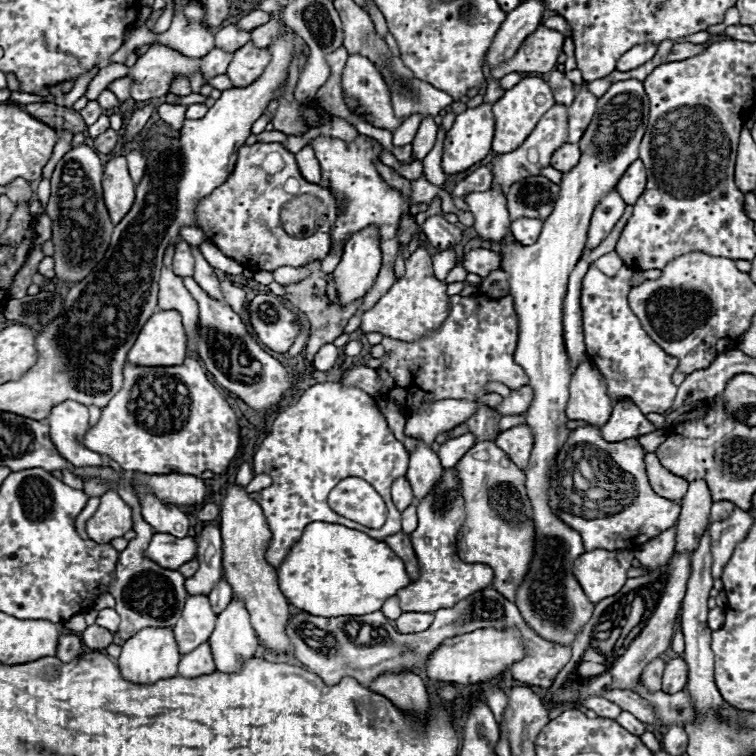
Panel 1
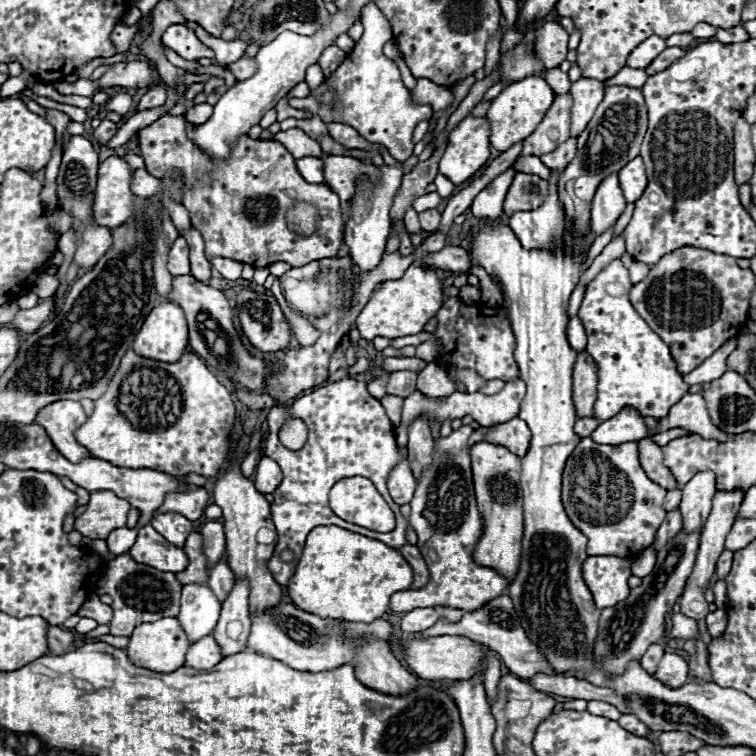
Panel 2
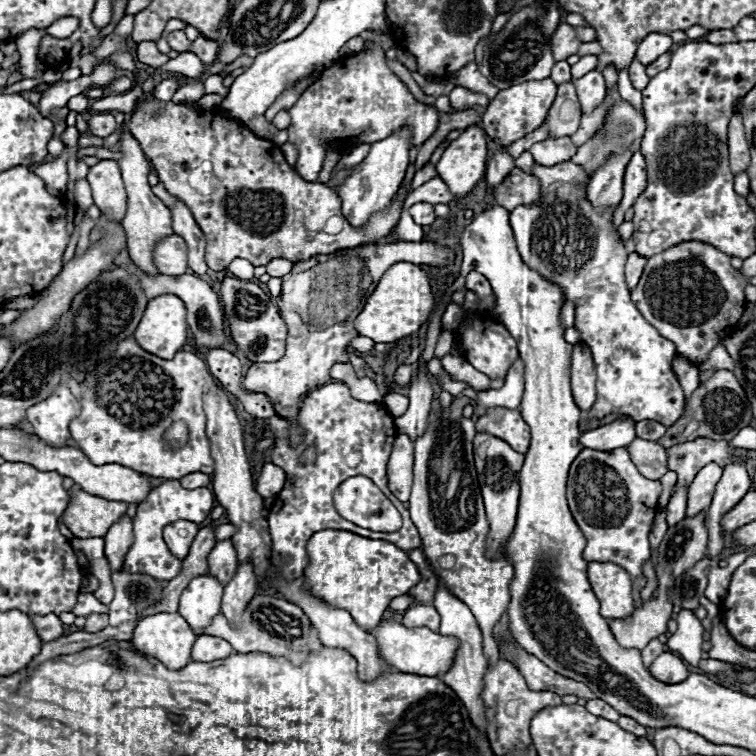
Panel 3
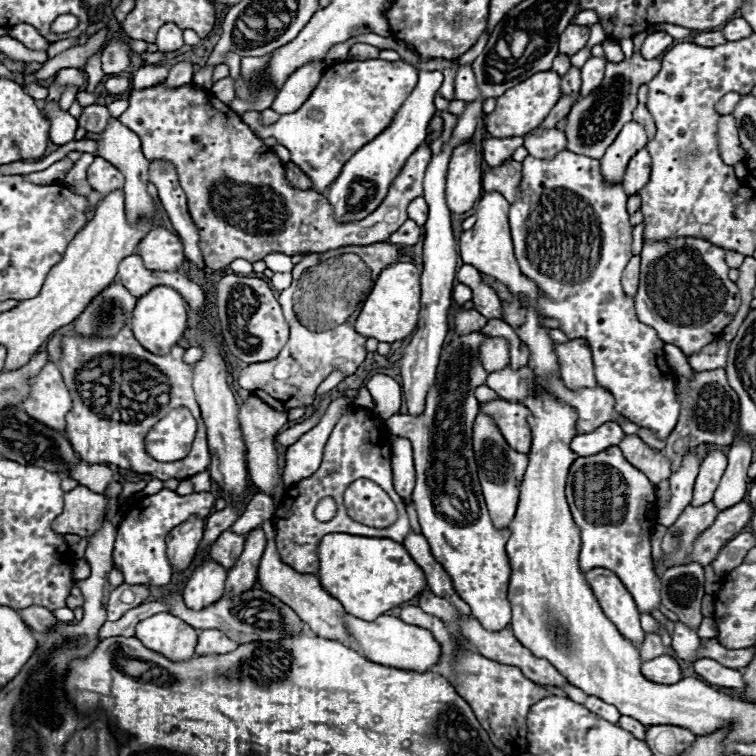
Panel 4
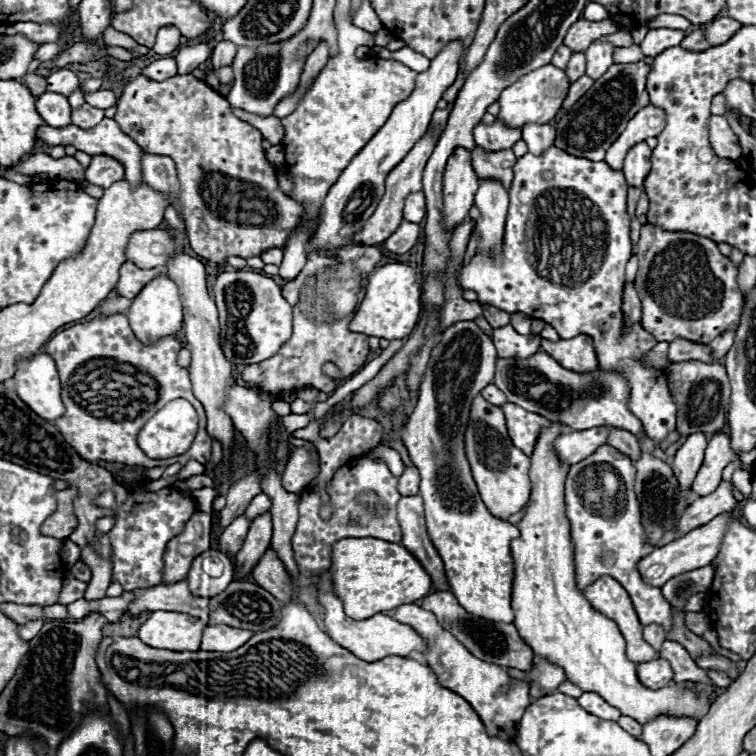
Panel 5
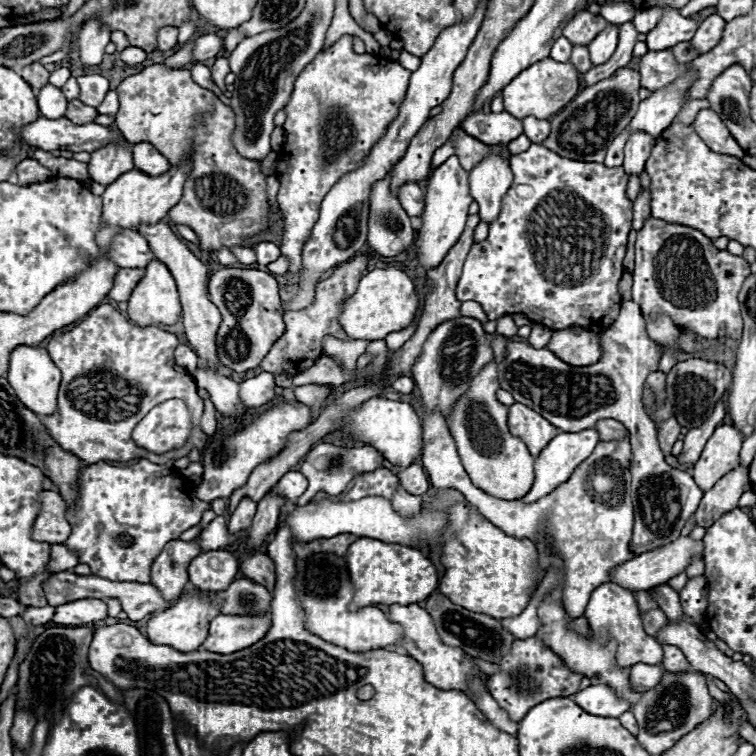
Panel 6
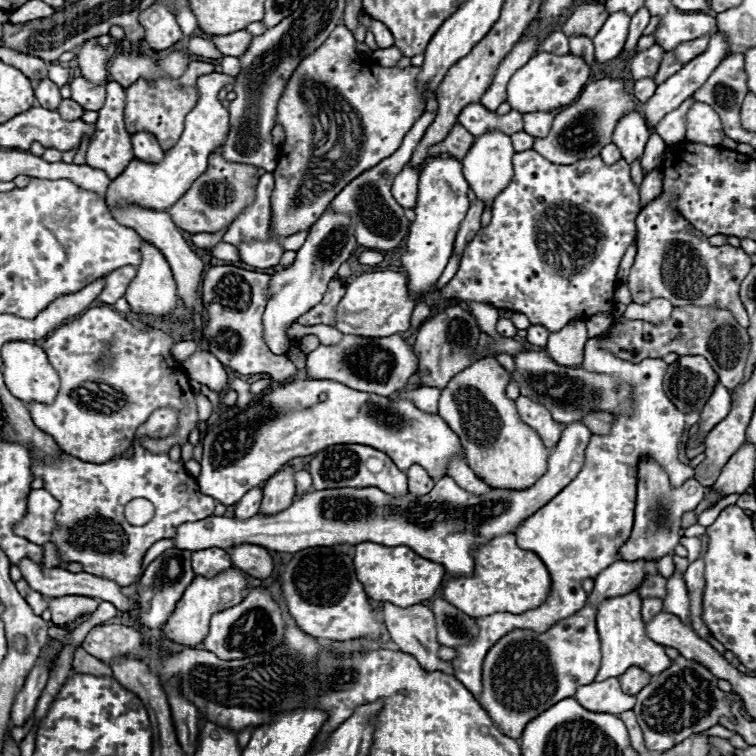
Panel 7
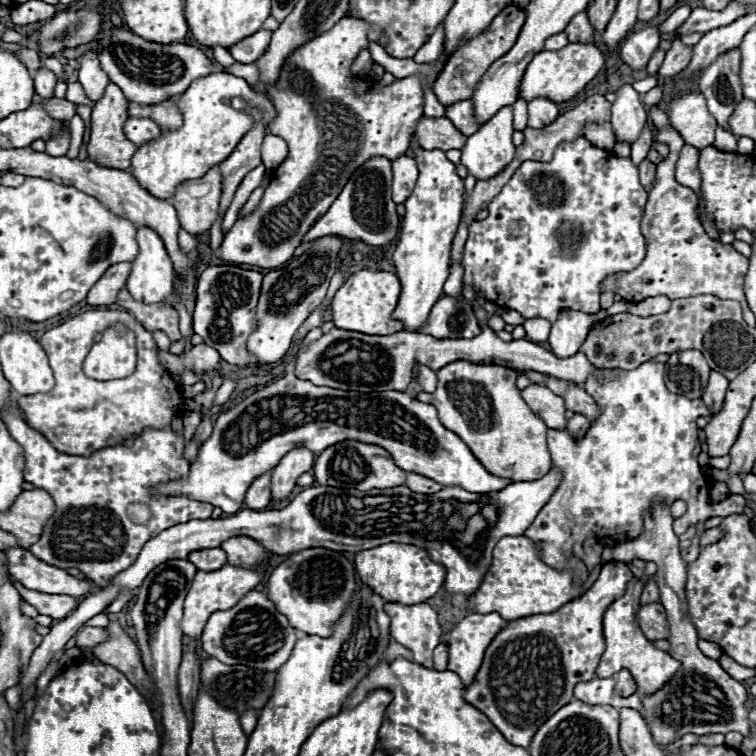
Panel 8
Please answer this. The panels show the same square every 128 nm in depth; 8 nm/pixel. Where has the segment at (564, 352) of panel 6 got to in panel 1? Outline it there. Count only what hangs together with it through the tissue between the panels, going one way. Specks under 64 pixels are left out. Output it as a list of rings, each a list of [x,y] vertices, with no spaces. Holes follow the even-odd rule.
[[[584,360],[572,374],[566,416],[570,420],[602,426],[608,420],[608,414],[612,414],[612,404],[604,390],[604,376],[590,360]]]

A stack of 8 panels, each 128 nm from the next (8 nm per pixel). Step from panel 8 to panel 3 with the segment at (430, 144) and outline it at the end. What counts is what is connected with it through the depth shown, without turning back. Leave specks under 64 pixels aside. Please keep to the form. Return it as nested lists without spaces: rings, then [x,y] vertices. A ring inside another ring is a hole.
[[[514,168],[494,188],[492,196],[506,210],[514,210],[516,206],[536,202],[536,198],[540,198],[540,184],[538,184],[538,178],[534,178],[532,174],[526,174],[520,168]]]

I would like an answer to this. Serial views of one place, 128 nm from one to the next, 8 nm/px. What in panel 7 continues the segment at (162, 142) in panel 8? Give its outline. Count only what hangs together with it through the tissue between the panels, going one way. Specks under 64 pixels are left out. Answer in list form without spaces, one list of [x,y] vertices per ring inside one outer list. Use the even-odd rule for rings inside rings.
[[[220,72],[200,76],[196,80],[198,102],[196,102],[194,110],[186,116],[186,128],[184,128],[180,140],[164,152],[164,158],[160,162],[144,162],[144,160],[134,158],[126,166],[126,170],[112,182],[112,186],[106,194],[106,202],[110,206],[136,202],[138,206],[152,206],[154,210],[170,208],[188,190],[188,186],[206,172],[208,156],[224,146],[224,142],[230,134],[230,114],[220,104],[218,92],[226,84],[234,84],[234,82],[236,82],[234,76],[226,76]]]

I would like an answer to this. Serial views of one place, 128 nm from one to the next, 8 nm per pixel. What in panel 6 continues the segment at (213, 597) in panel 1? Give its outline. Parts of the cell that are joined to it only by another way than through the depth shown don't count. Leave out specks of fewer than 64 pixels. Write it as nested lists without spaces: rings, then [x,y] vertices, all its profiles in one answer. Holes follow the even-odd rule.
[[[242,498],[238,508],[232,512],[228,520],[230,530],[246,530],[252,524],[252,518],[256,514],[256,502],[250,498]]]

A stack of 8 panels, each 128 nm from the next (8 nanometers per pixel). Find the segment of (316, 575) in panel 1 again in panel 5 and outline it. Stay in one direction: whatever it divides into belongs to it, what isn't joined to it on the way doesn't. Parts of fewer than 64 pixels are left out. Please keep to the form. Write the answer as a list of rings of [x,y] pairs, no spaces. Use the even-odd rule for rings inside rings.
[[[344,538],[332,548],[330,574],[334,590],[344,602],[344,612],[354,620],[392,610],[400,602],[416,602],[430,594],[432,580],[416,556],[400,544],[378,538]]]

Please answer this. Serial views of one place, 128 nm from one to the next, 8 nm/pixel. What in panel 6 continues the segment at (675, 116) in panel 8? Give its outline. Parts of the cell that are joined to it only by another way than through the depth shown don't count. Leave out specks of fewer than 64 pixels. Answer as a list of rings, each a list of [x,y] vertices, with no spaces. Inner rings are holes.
[[[710,108],[700,110],[694,120],[694,130],[708,144],[710,150],[714,150],[718,154],[730,154],[736,158],[744,158],[744,150],[728,134],[728,128],[724,126],[724,122],[720,120],[720,116],[714,110],[710,110]]]

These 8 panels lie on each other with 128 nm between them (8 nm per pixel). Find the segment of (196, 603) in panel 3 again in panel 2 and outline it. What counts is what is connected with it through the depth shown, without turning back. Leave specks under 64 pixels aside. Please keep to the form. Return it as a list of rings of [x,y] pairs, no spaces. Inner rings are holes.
[[[186,584],[182,588],[180,614],[178,620],[188,634],[190,642],[196,638],[204,638],[204,634],[212,634],[220,616],[220,600],[210,590],[208,584]]]

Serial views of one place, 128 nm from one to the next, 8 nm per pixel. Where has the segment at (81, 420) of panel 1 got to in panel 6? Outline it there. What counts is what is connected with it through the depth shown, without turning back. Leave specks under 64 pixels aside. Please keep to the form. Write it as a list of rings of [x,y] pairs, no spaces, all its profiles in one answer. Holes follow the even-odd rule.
[[[18,346],[10,354],[10,368],[8,368],[8,382],[16,390],[16,396],[24,406],[28,406],[36,414],[54,414],[56,410],[56,396],[60,386],[60,370],[50,360],[44,348],[34,346]]]

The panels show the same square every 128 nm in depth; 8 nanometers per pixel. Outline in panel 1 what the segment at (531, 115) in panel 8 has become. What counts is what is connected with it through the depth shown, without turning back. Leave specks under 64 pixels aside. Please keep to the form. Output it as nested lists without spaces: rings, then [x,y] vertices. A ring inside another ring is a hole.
[[[566,142],[564,146],[560,146],[560,150],[556,150],[556,154],[552,154],[550,158],[550,166],[564,172],[570,170],[572,166],[576,166],[576,162],[580,160],[580,150],[578,144],[570,144]]]

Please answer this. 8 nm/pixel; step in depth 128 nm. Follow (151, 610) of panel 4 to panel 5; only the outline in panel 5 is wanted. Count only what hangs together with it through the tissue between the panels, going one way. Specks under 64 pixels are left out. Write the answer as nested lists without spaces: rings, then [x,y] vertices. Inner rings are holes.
[[[146,612],[138,618],[124,618],[120,624],[106,624],[104,636],[108,636],[108,634],[132,634],[132,636],[136,636],[138,628],[148,620],[148,616],[150,616],[150,612]]]

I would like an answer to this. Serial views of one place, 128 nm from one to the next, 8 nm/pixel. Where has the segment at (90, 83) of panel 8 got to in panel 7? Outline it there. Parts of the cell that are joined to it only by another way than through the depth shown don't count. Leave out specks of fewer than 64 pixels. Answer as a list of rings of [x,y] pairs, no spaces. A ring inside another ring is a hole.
[[[88,40],[80,52],[78,52],[78,62],[80,62],[80,74],[92,84],[104,84],[106,82],[106,54],[104,48],[96,44],[96,40]]]

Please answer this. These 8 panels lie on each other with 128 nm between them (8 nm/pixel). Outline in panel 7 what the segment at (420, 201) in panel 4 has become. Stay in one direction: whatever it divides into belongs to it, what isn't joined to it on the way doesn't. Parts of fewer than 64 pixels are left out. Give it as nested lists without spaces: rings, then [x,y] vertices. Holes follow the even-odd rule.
[[[406,164],[392,184],[392,196],[402,208],[414,208],[418,198],[418,168]]]

